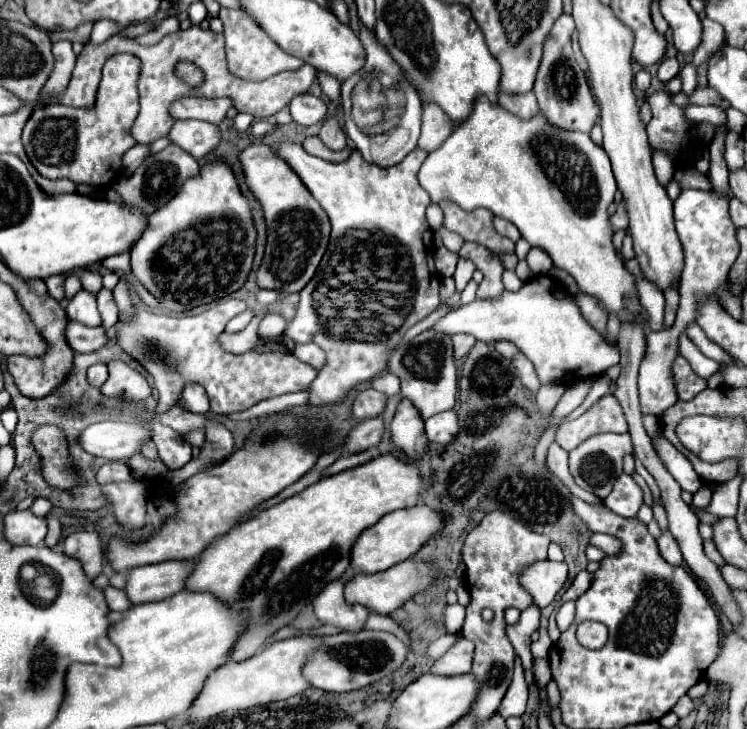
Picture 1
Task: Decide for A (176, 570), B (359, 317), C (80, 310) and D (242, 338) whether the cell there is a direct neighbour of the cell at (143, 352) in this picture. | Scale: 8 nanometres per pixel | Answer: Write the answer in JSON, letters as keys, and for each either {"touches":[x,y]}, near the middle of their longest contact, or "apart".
{"A":"apart","B":{"touches":[312,381]},"C":"apart","D":{"touches":[227,350]}}

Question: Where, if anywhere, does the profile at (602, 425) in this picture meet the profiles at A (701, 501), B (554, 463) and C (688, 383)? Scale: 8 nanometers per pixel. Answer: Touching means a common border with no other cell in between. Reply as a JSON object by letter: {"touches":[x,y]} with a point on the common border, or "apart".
{"A":"apart","B":{"touches":[562,447]},"C":"apart"}

